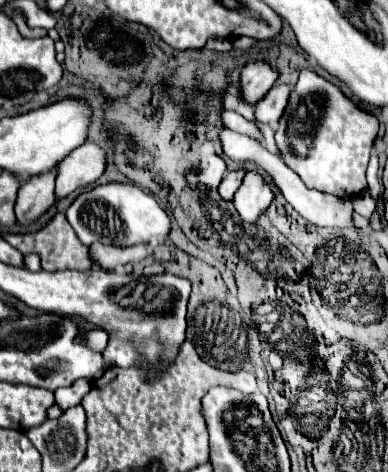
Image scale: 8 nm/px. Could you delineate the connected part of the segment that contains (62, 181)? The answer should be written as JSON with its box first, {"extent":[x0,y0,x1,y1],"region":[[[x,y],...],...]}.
{"extent":[56,140,106,198],"region":[[[88,140],[72,150],[56,168],[60,168],[60,176],[56,178],[56,198],[64,198],[104,174],[106,152],[96,142]]]}

